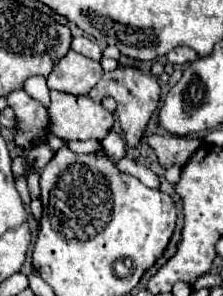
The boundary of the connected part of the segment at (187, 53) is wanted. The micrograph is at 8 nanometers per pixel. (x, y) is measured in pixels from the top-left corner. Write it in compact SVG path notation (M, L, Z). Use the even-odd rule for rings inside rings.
M178 46L178 48L170 50L170 52L166 54L166 58L168 58L168 62L172 62L172 64L186 64L186 62L196 60L198 54L196 54L192 48L188 48L188 46Z

